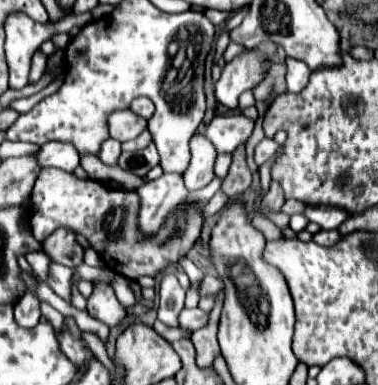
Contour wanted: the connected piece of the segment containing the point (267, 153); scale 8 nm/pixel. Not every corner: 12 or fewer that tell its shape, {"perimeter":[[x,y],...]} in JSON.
{"perimeter":[[264,140],[254,148],[254,160],[260,166],[276,152],[274,140]]}

